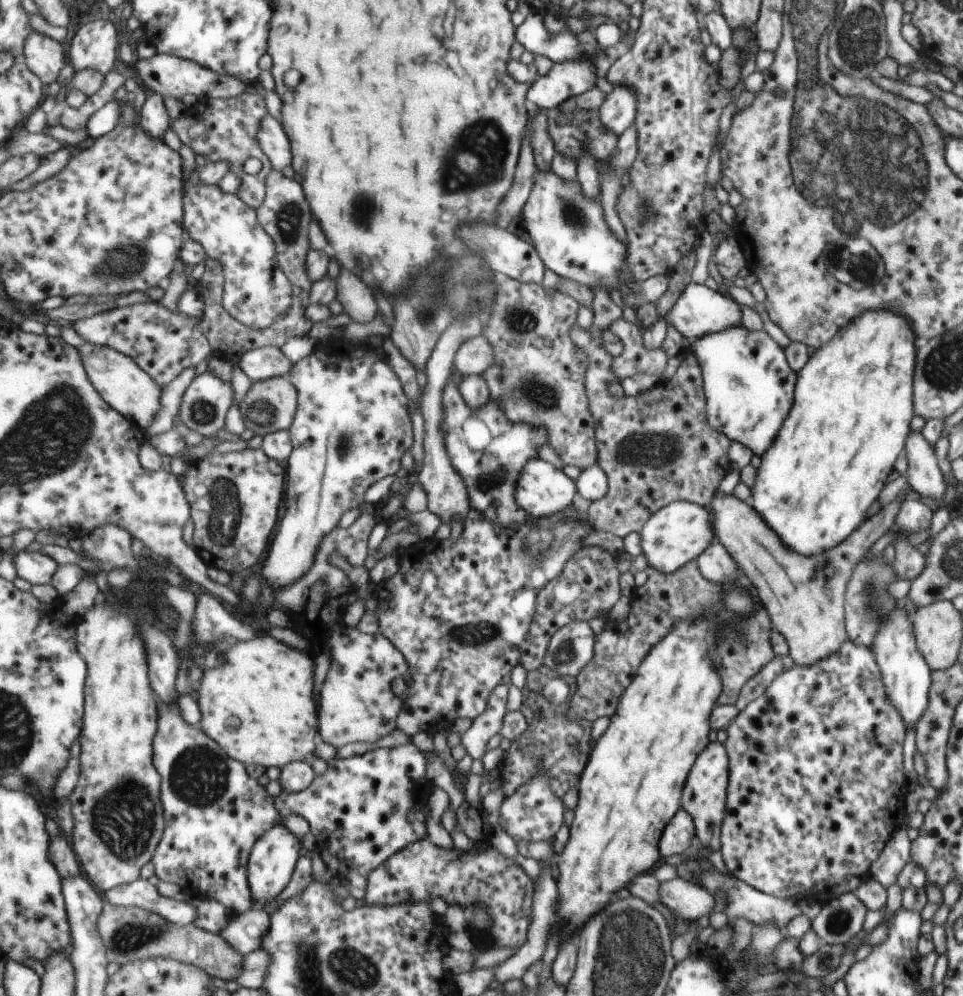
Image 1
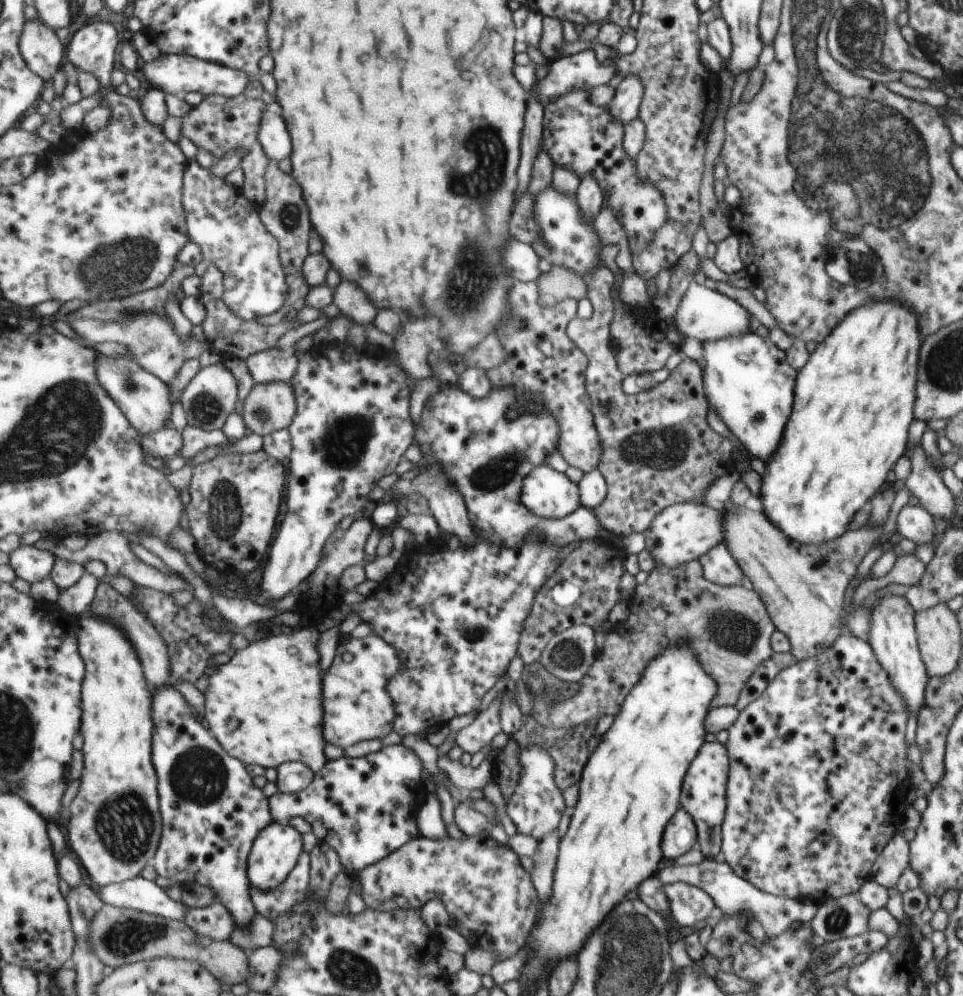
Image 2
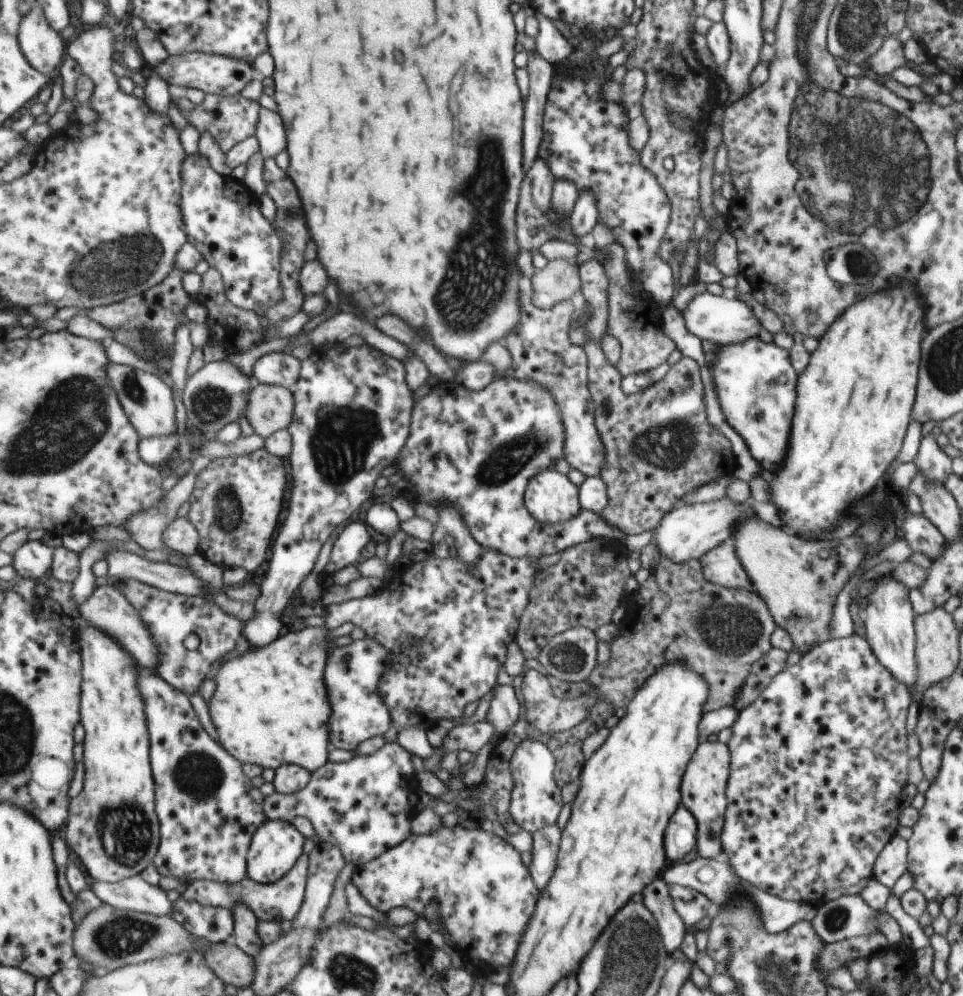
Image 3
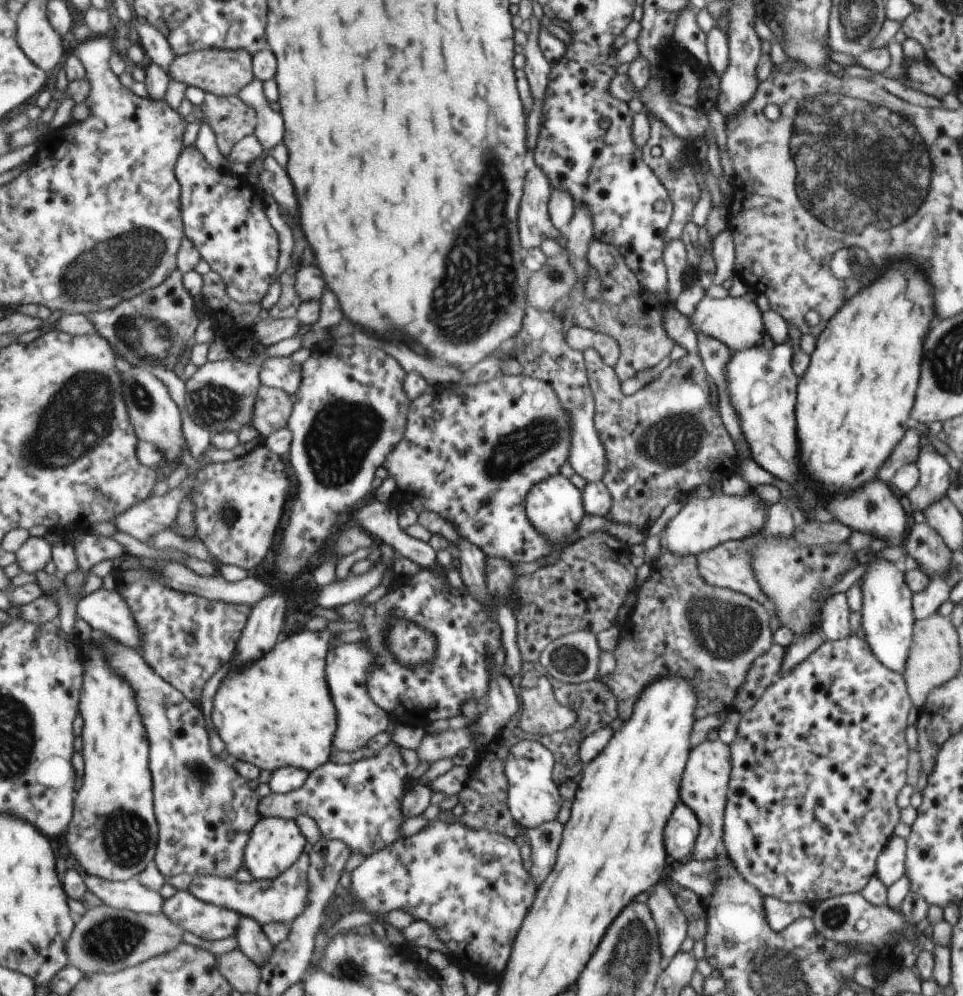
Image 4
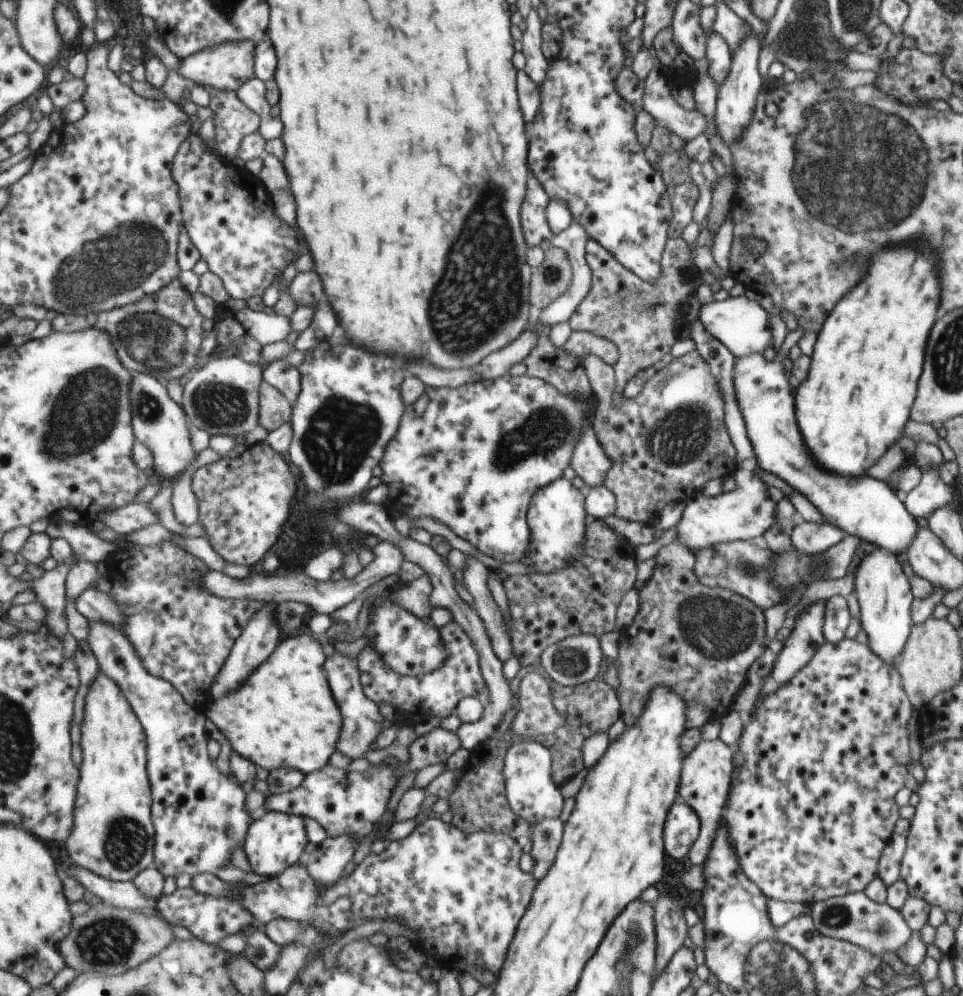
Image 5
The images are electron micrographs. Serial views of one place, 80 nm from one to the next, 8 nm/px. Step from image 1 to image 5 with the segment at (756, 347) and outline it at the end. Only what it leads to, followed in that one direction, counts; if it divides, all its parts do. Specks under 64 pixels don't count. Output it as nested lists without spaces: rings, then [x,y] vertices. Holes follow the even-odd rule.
[[[799,326],[788,331],[772,362],[765,361],[757,353],[735,358],[732,375],[734,397],[747,438],[754,447],[758,468],[775,474],[801,493],[822,514],[825,522],[842,530],[843,534],[875,544],[891,554],[904,556],[910,542],[917,536],[919,527],[915,518],[906,510],[900,499],[901,495],[874,477],[864,474],[859,477],[844,477],[817,466],[803,442],[801,431],[795,430],[797,414],[793,414],[793,398],[789,394],[791,390],[781,368],[781,358],[791,346],[797,344],[804,332]]]

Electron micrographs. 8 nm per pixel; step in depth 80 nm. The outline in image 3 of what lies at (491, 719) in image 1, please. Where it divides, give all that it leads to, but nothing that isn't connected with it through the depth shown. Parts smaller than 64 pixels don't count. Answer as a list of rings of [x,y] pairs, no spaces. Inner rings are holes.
[[[485,719],[471,725],[457,725],[447,732],[440,747],[443,754],[466,750],[474,756],[481,746],[489,743],[492,734],[494,728]]]

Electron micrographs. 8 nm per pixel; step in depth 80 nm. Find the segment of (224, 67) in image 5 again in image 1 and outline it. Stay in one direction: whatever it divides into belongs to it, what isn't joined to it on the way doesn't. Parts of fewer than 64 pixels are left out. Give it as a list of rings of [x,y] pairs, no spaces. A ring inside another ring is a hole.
[[[158,52],[150,59],[138,58],[136,60],[135,70],[144,85],[151,89],[153,93],[162,94],[164,97],[172,96],[180,100],[187,95],[195,95],[205,100],[211,97],[232,99],[241,96],[247,90],[247,83],[236,76],[219,74],[198,62],[185,60],[184,58],[179,58],[177,55],[167,53]]]

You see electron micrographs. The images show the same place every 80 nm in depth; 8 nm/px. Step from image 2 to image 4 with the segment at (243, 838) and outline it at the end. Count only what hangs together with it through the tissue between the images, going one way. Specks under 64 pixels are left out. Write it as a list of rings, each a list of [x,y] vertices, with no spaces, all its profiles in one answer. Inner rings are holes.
[[[96,633],[93,637],[95,642],[100,643],[110,667],[133,687],[150,739],[150,769],[154,778],[154,809],[158,822],[158,847],[154,864],[167,879],[179,878],[179,874],[183,872],[190,874],[192,878],[215,875],[230,879],[239,868],[243,868],[251,831],[263,817],[259,810],[261,797],[249,788],[248,780],[238,773],[233,759],[223,761],[217,755],[213,756],[209,731],[201,708],[195,706],[170,682],[161,678],[136,648],[116,641],[107,633]],[[242,916],[235,937],[239,948],[260,967],[270,960],[276,949],[264,931],[263,925],[251,917]]]

